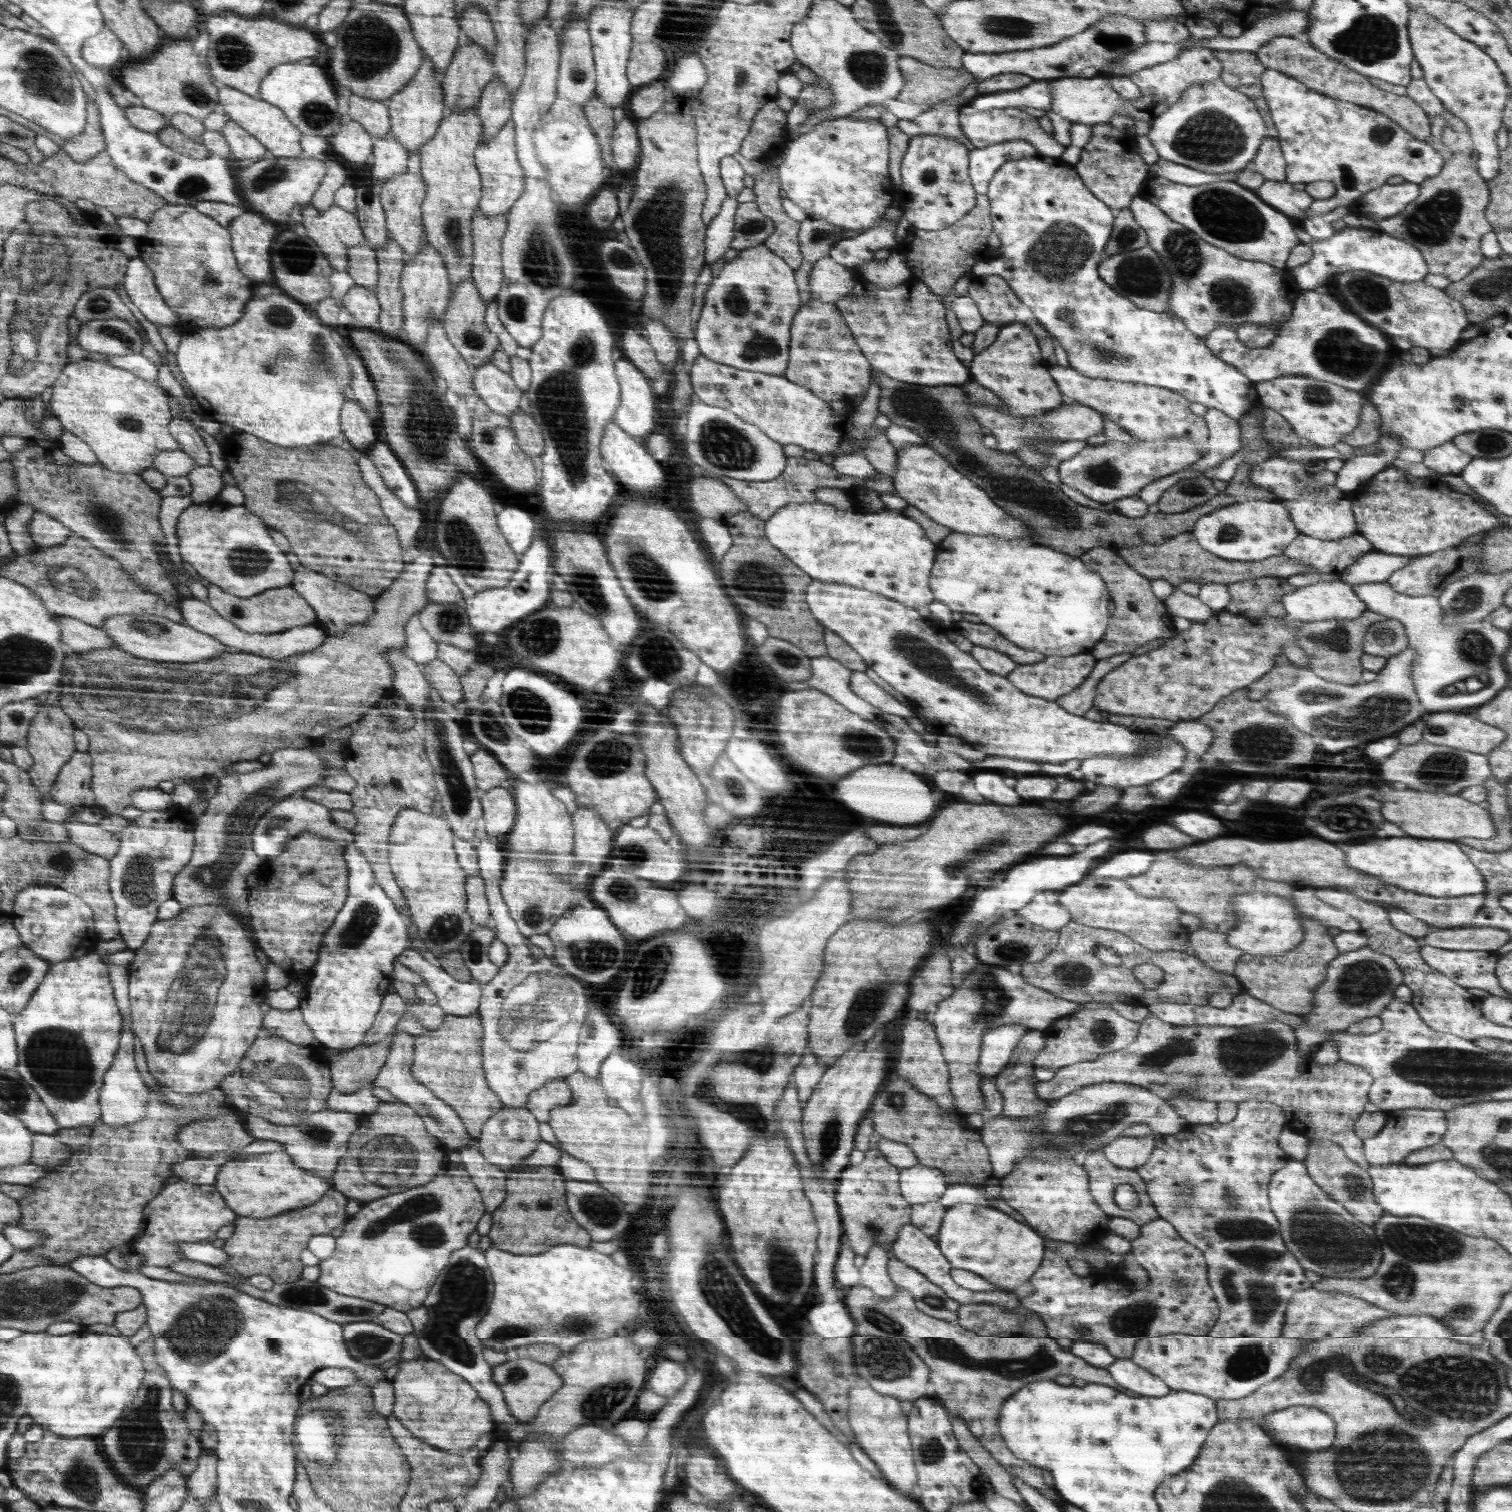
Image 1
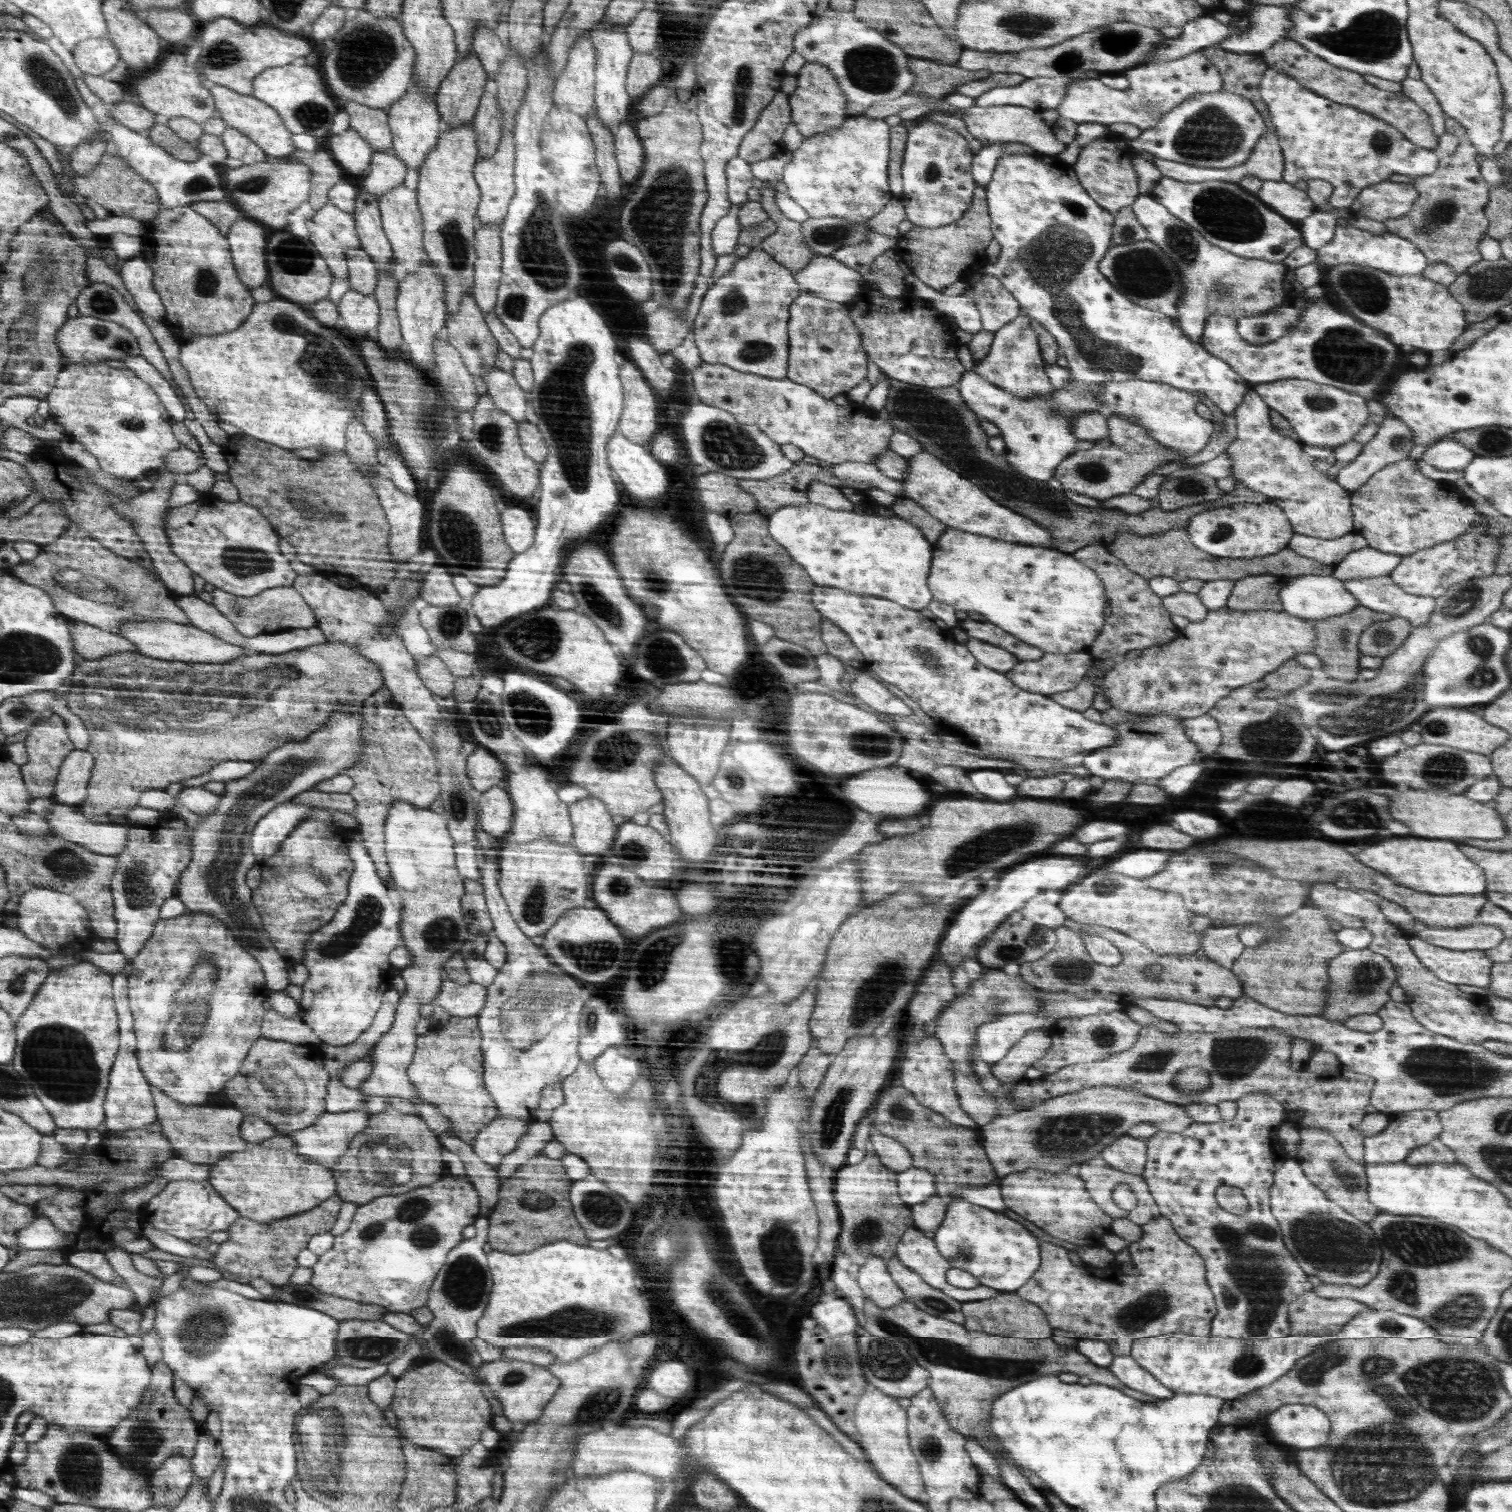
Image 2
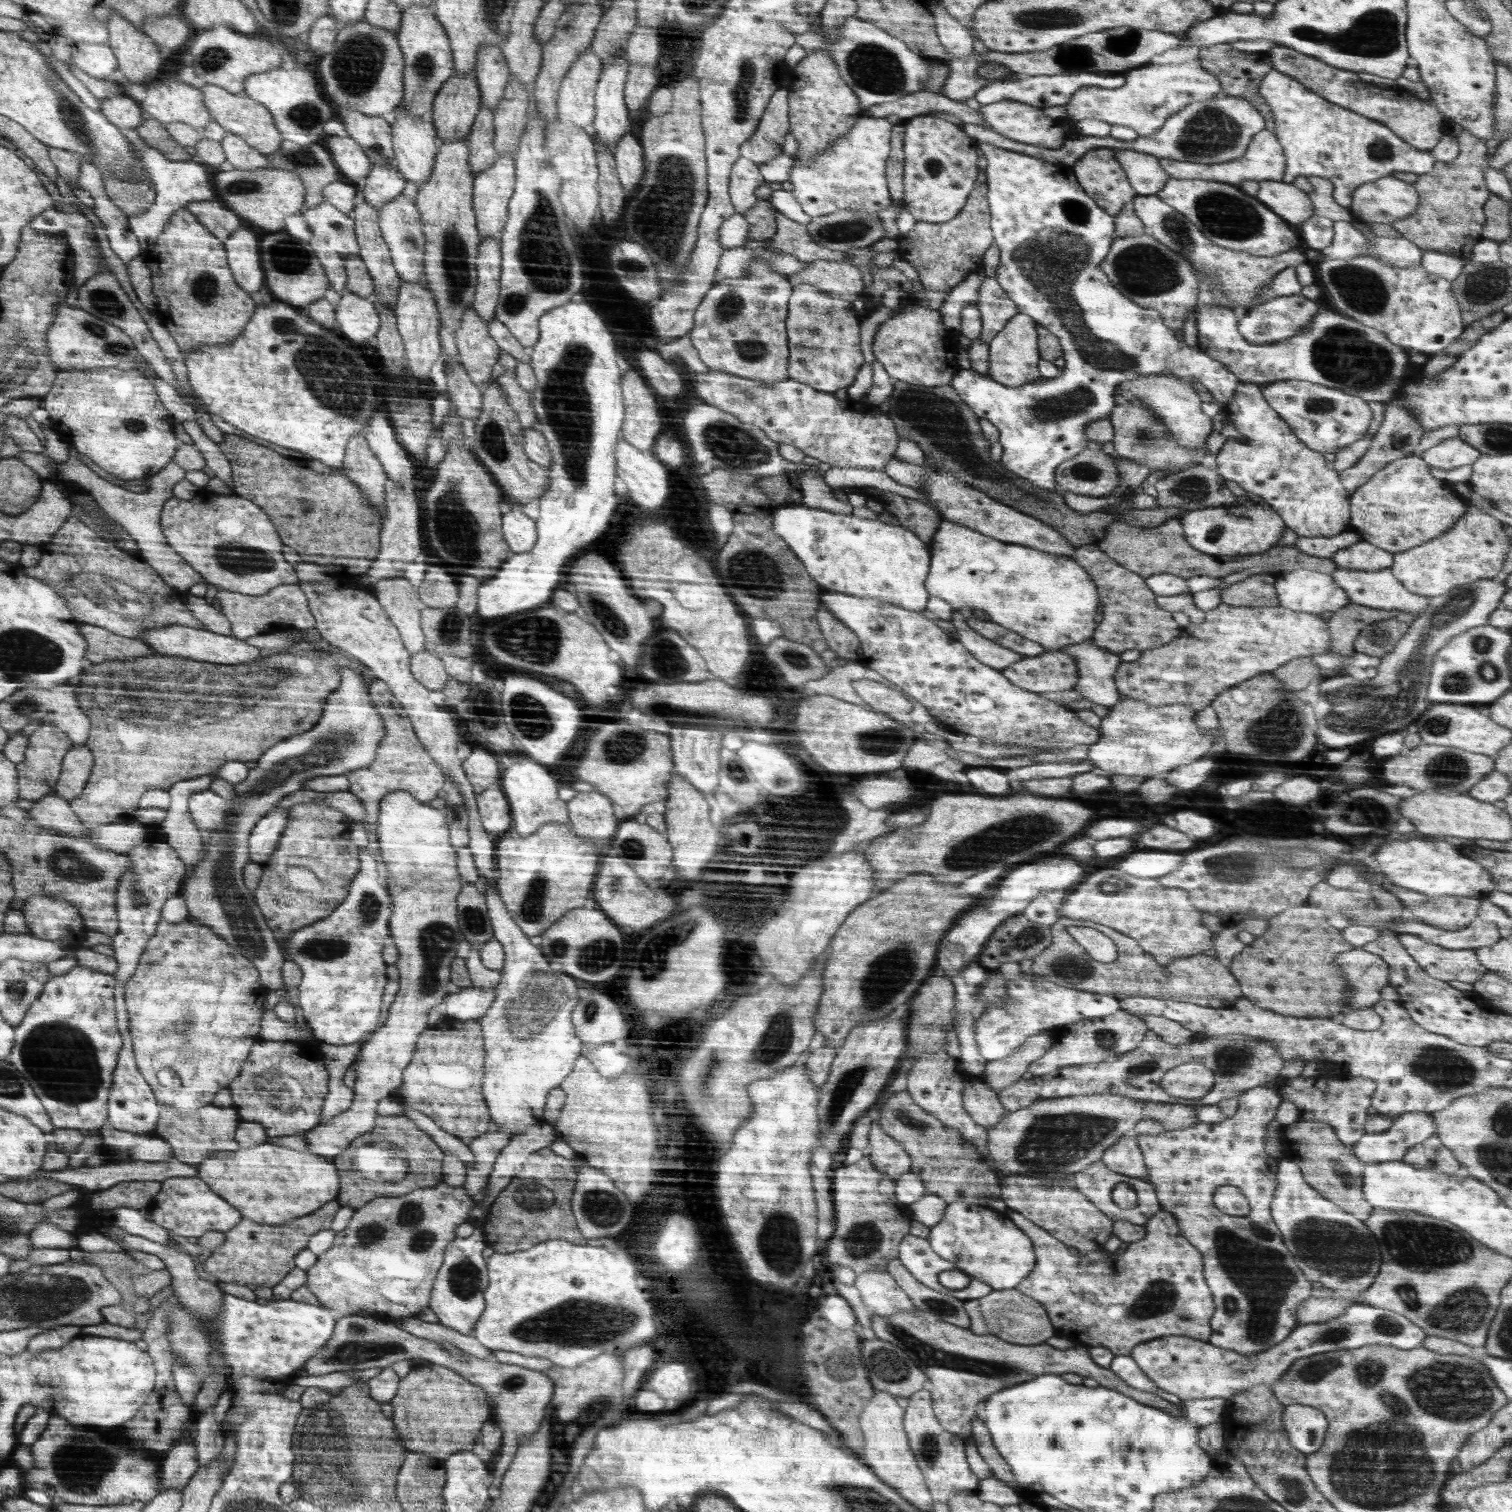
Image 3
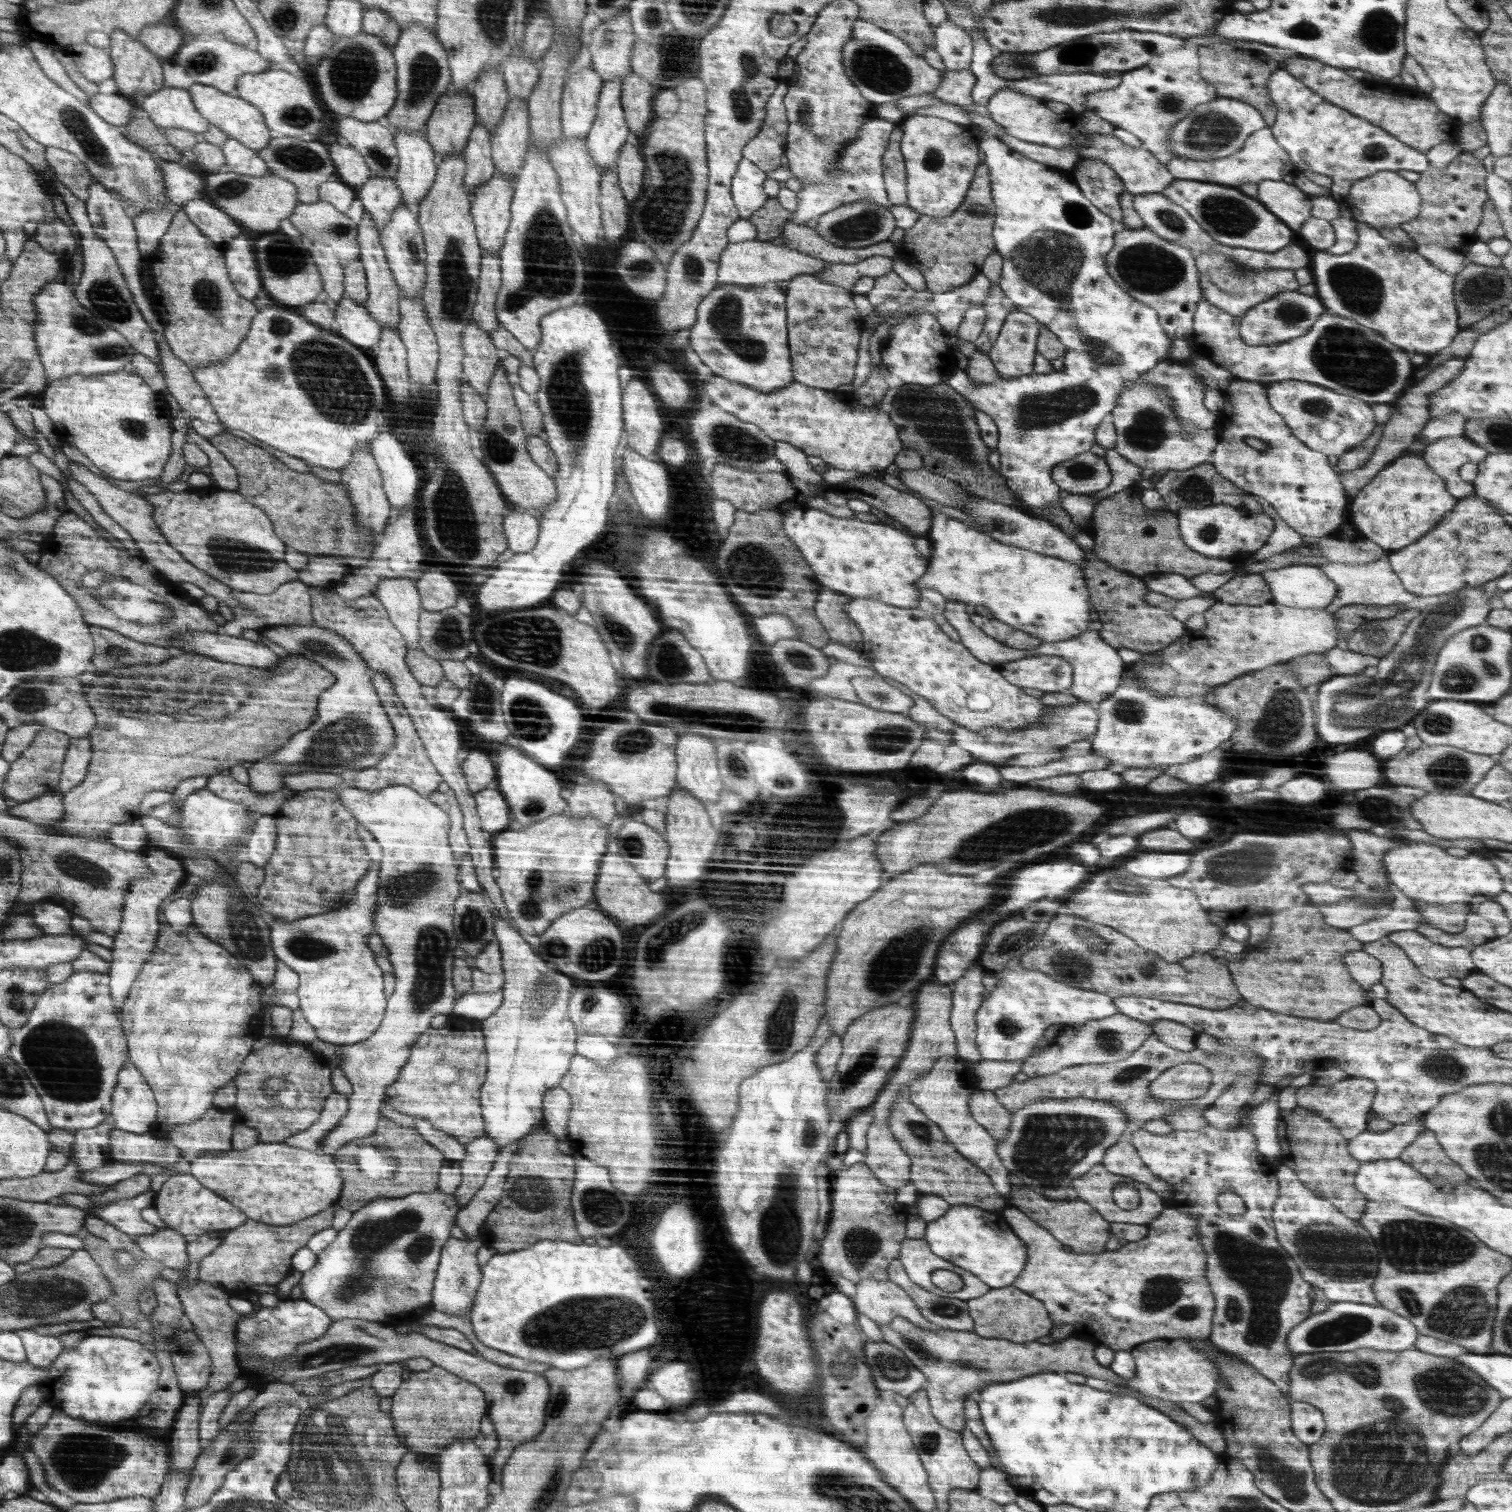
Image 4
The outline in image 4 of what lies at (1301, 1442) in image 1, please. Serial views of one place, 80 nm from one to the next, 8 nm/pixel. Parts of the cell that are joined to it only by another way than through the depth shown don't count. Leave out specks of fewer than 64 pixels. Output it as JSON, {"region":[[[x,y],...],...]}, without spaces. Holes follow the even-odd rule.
{"region":[[[1294,1401],[1290,1405],[1292,1432],[1310,1448],[1316,1444],[1325,1431],[1323,1412],[1308,1404]]]}

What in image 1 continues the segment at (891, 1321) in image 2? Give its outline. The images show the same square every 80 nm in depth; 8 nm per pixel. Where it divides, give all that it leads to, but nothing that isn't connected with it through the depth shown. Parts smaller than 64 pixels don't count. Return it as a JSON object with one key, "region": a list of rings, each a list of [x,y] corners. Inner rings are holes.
{"region":[[[894,1254],[888,1256],[888,1271],[892,1282],[895,1284],[895,1291],[891,1296],[879,1296],[871,1289],[871,1286],[857,1282],[854,1286],[849,1286],[848,1294],[844,1300],[845,1306],[849,1309],[850,1315],[855,1320],[855,1332],[861,1334],[873,1334],[880,1337],[892,1337],[907,1341],[922,1362],[930,1370],[932,1382],[932,1394],[936,1400],[942,1404],[947,1412],[957,1412],[966,1423],[968,1430],[980,1441],[980,1444],[990,1453],[990,1456],[997,1460],[1003,1467],[1010,1470],[1017,1470],[1021,1479],[1030,1486],[1037,1488],[1050,1500],[1061,1504],[1065,1502],[1059,1492],[1051,1485],[1048,1485],[1044,1478],[1044,1469],[1038,1468],[1025,1460],[1016,1458],[1016,1455],[1008,1448],[1006,1441],[999,1433],[999,1414],[1004,1403],[1009,1398],[1020,1392],[1024,1387],[1036,1382],[1052,1382],[1058,1376],[1074,1378],[1084,1384],[1115,1386],[1127,1394],[1137,1394],[1136,1391],[1128,1390],[1116,1384],[1110,1374],[1105,1369],[1090,1366],[1086,1361],[1070,1352],[1070,1349],[1062,1349],[1053,1338],[1048,1336],[1000,1336],[981,1335],[972,1332],[968,1328],[960,1326],[957,1320],[956,1309],[960,1303],[956,1299],[950,1298],[946,1291],[932,1282],[930,1277],[916,1267],[908,1266],[902,1258]]]}

